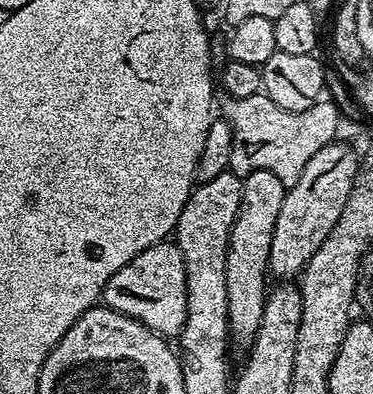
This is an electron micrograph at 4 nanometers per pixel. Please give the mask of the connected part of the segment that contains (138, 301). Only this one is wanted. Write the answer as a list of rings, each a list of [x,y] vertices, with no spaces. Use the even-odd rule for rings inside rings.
[[[170,240],[158,241],[153,247],[141,251],[137,259],[125,263],[125,267],[121,267],[121,271],[117,271],[117,275],[113,275],[109,283],[105,283],[101,301],[113,311],[137,319],[164,339],[178,338],[179,332],[183,330],[187,314],[187,280],[185,279],[185,263],[179,246]]]

